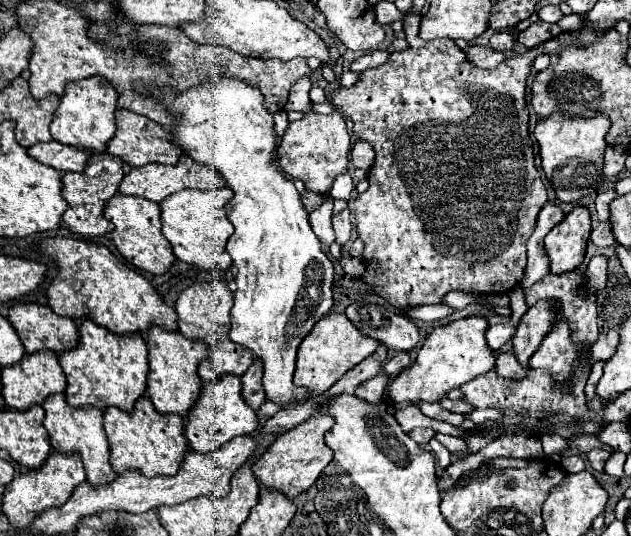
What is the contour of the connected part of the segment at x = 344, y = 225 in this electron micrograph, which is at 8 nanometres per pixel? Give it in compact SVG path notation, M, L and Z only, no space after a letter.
M343 210L341 214L333 216L333 230L335 230L335 242L337 244L345 244L351 236L351 222L349 222L349 210Z

